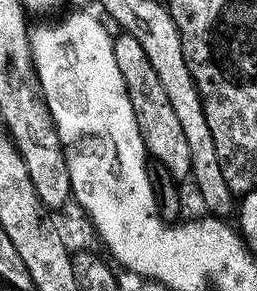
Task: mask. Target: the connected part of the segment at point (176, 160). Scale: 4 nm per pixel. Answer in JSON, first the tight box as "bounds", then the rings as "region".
{"bounds":[114,34,190,177],"region":[[[119,34],[114,37],[114,42],[117,66],[124,74],[129,102],[133,106],[133,114],[137,118],[137,126],[141,130],[141,138],[143,145],[147,147],[148,157],[152,161],[160,160],[175,176],[190,177],[189,142],[185,142],[185,130],[181,130],[181,122],[177,122],[177,114],[173,114],[173,106],[165,94],[165,86],[161,86],[161,78],[157,78],[157,70],[153,70],[137,38],[130,34]]]}

